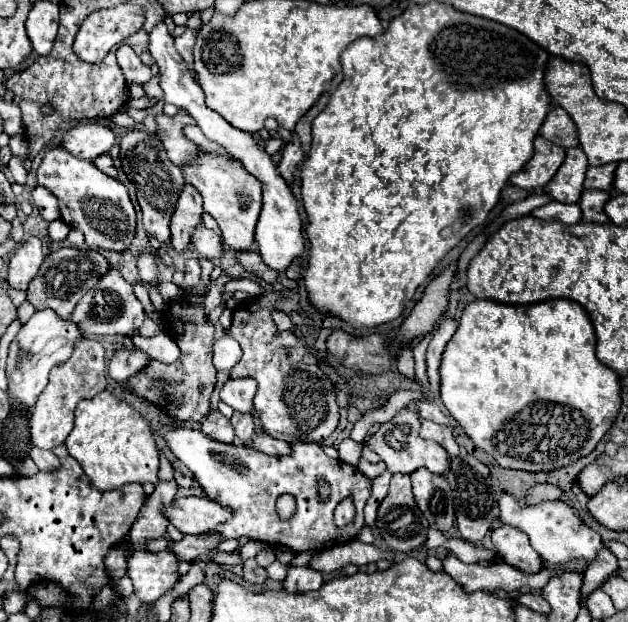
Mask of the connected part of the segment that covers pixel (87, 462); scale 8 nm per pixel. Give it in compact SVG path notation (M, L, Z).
M108 391L78 403L74 411L74 429L66 439L66 447L100 491L118 489L126 483L158 483L160 453L150 425L134 407Z

